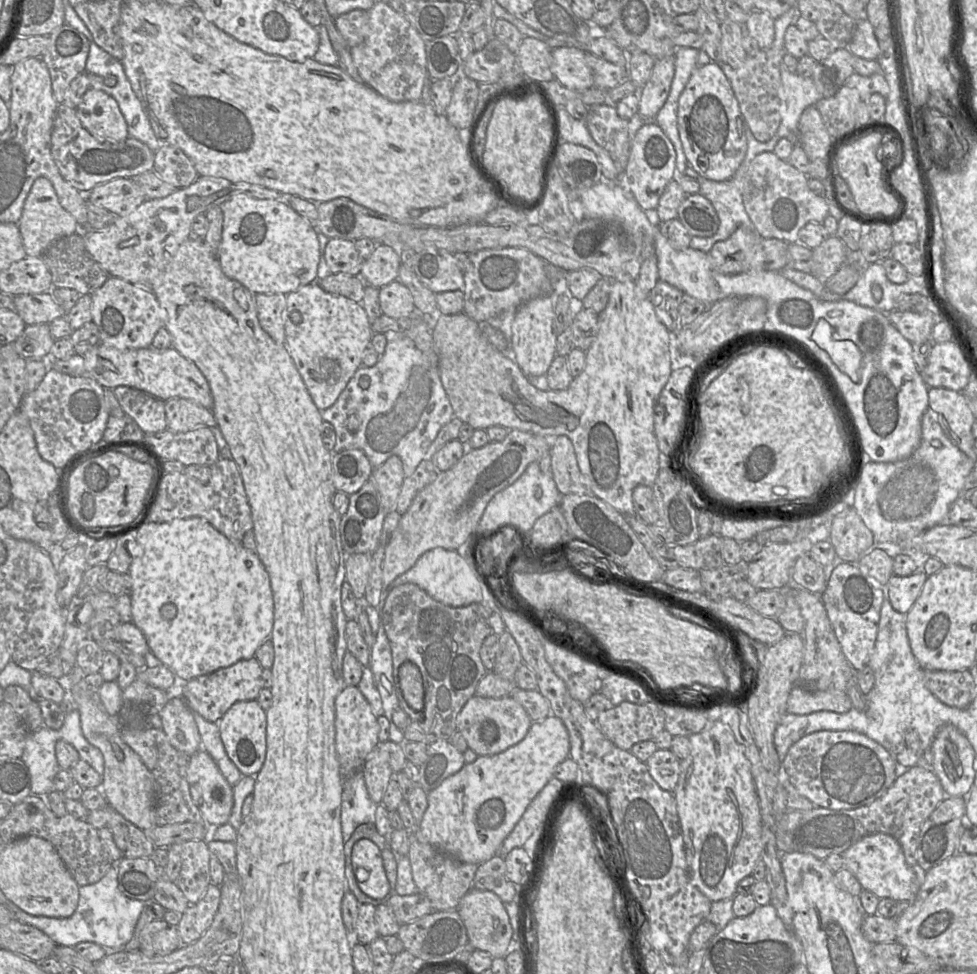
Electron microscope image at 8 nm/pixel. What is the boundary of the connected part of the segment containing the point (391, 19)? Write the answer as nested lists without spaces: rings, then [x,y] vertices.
[[[378,2],[367,11],[369,34],[350,54],[364,83],[383,97],[394,101],[419,101],[428,77],[425,40],[415,27],[387,2]]]

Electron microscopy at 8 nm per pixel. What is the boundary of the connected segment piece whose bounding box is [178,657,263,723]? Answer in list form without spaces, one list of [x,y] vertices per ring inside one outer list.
[[[255,657],[242,659],[228,667],[183,682],[178,693],[192,712],[200,714],[210,722],[217,723],[235,702],[256,700],[262,689],[262,670],[262,666]]]

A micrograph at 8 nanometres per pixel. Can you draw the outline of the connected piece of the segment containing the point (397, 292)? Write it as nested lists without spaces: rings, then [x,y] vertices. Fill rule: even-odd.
[[[399,281],[379,288],[379,302],[382,314],[390,318],[407,318],[417,312],[412,294]]]

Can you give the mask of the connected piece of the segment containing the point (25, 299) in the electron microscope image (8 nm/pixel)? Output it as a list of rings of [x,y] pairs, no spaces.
[[[51,292],[15,296],[13,309],[26,325],[49,324],[66,314]]]

